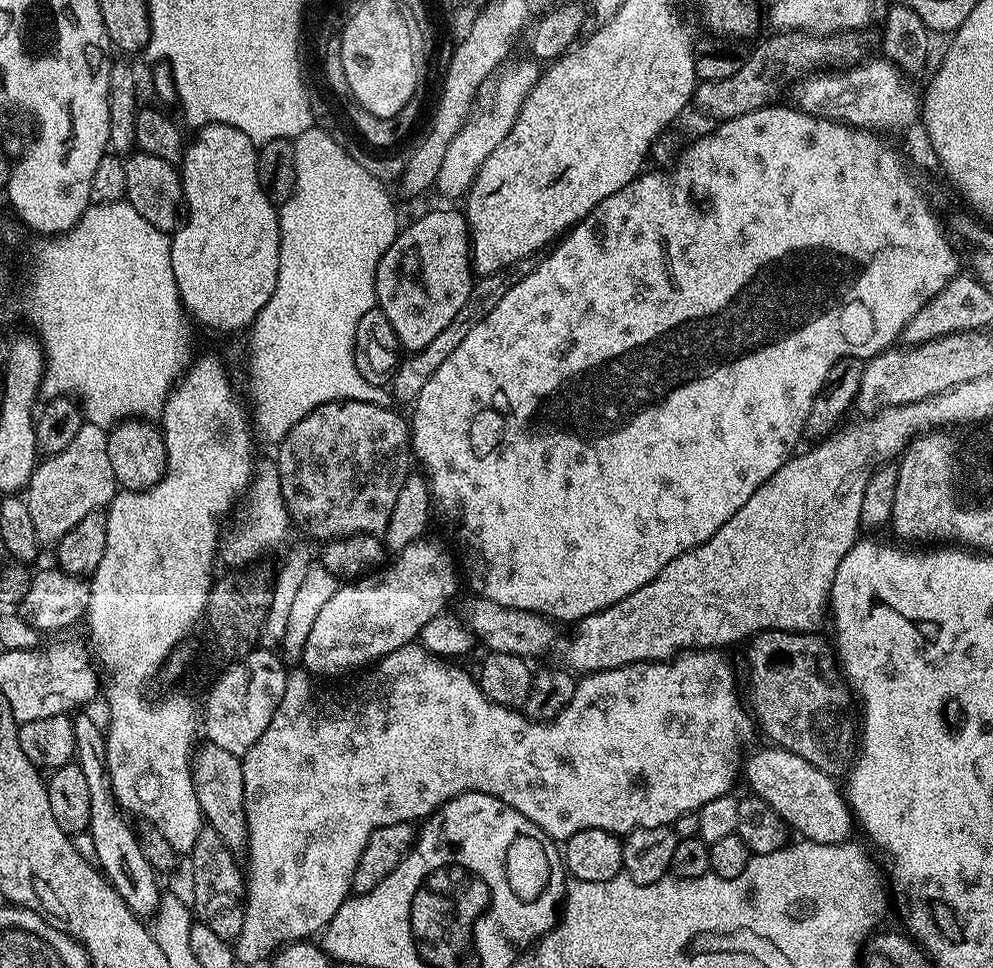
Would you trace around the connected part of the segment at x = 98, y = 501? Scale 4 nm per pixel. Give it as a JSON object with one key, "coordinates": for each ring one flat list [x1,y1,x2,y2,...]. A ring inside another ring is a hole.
{"coordinates":[[85,422,74,442,54,456,41,459,26,489,30,518,34,518,34,534,42,546,60,543,82,518,91,512,107,509,116,497,118,485,107,449,108,432,98,425]]}

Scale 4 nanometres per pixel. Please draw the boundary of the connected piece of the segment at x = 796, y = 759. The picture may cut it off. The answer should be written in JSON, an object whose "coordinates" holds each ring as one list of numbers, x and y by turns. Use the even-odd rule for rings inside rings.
{"coordinates":[[767,746,760,748,748,761,742,764,742,780,748,783,747,791,757,796,774,814,778,814,785,822,796,814,796,804,812,804,808,812,812,816,820,815,820,824,808,816,800,816,796,820,796,828,801,837,816,841,817,844,842,844,845,843,850,824,850,809,846,797,835,784,833,777,827,772,818,770,806,758,794,754,785,748],[820,803,820,805,816,805]]}

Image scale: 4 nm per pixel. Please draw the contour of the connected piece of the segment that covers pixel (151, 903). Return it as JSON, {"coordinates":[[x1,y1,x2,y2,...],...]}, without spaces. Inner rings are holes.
{"coordinates":[[80,710,72,716,74,726,74,742,76,743,75,763,80,765,82,774,86,774,86,787,90,790,90,822,86,835,92,839,94,860,104,879,118,890,122,902,130,906,130,910,141,918,148,918,155,913,160,904,162,889,156,885,158,873,152,869,150,862,142,858,142,846,137,838,133,825,128,825,129,817,125,815,112,793,112,783,105,762,105,733,87,716,87,711]]}

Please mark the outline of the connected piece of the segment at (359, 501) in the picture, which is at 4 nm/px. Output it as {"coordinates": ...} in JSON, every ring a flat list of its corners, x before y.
{"coordinates":[[335,400,334,402,326,402,322,406,318,406,310,414,306,414,306,418,302,418,298,422,298,426,294,426,290,430,290,434,286,434,286,438,280,441,278,451,280,453,274,456,278,474,281,476,282,498,285,500,286,510,288,511,291,523,308,536,313,536,319,542,327,542,330,540,341,540,343,536,355,536,357,534,382,534,386,530,386,526,390,522,390,514,394,510,394,502,398,502,398,494,402,490,404,481,409,475,408,460,410,464,410,424,407,419,404,420,395,412,395,407,388,408,384,404,371,404,370,402,358,402,357,400]]}

